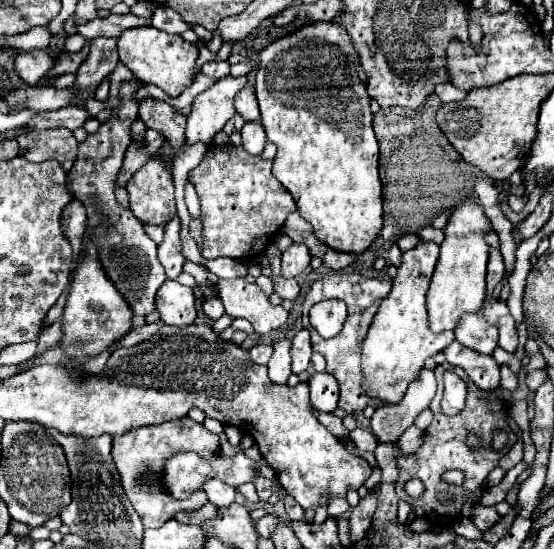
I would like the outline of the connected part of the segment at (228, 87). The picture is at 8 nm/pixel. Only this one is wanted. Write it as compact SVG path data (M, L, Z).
M222 77L214 87L200 93L192 103L192 113L186 125L186 143L212 143L212 137L222 131L228 119L234 117L234 95L246 85L244 77Z

